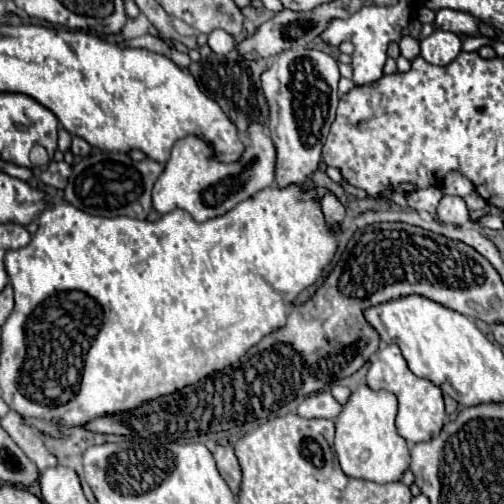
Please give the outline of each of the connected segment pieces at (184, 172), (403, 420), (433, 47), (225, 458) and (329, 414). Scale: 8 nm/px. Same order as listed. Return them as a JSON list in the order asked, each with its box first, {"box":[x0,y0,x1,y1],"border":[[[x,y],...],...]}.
[{"box":[152,124,276,222],"border":[[[252,124],[252,128],[248,130],[248,136],[250,136],[250,146],[246,148],[244,156],[236,164],[220,164],[220,162],[212,160],[212,150],[200,138],[186,136],[186,138],[178,140],[172,148],[170,160],[164,166],[164,172],[158,176],[158,180],[152,188],[152,208],[160,214],[168,214],[176,208],[182,208],[196,222],[206,222],[210,218],[218,218],[218,216],[230,212],[242,200],[254,196],[256,192],[260,192],[268,186],[272,186],[274,184],[274,160],[276,160],[276,150],[272,148],[272,140],[270,140],[268,132],[264,128],[260,128],[260,124]]]},{"box":[366,344,446,444],"border":[[[388,344],[376,354],[376,358],[372,360],[370,370],[366,374],[366,384],[372,390],[388,390],[398,398],[400,408],[398,408],[398,416],[396,416],[396,428],[402,438],[416,444],[416,442],[432,440],[440,434],[440,428],[446,418],[442,390],[428,378],[420,378],[420,376],[412,374],[396,344]]]},{"box":[420,30,462,66],"border":[[[434,30],[434,34],[426,36],[420,40],[422,48],[422,58],[430,64],[436,66],[446,66],[456,60],[456,56],[462,50],[462,42],[454,32],[444,32],[444,30]]]},{"box":[212,444,240,494],"border":[[[216,444],[212,454],[214,454],[216,466],[218,466],[222,478],[228,482],[230,490],[236,494],[238,486],[240,486],[240,466],[238,466],[238,458],[236,458],[232,446],[220,446],[220,444]]]},{"box":[298,390,342,420],"border":[[[322,390],[312,396],[306,396],[298,406],[298,414],[302,418],[330,418],[330,420],[334,420],[340,414],[340,410],[342,410],[342,406],[338,404],[338,400],[332,396],[330,390]]]}]

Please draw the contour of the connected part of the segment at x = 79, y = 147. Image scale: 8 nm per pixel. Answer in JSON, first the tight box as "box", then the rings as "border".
{"box":[70,136,90,156],"border":[[[74,136],[74,138],[72,138],[72,148],[70,148],[70,152],[72,152],[74,156],[88,156],[88,154],[90,154],[90,144],[88,144],[84,138]]]}

